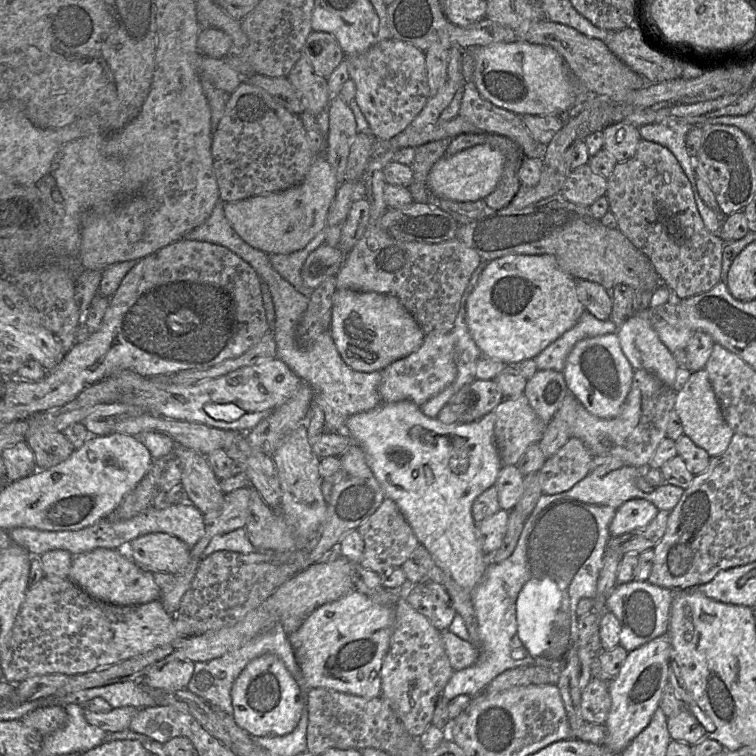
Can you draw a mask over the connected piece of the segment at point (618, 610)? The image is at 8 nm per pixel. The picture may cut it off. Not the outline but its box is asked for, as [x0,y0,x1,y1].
[606,580,676,652]

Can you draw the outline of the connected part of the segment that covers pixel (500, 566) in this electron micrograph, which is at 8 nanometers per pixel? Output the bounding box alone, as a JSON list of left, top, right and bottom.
[443,465,646,702]

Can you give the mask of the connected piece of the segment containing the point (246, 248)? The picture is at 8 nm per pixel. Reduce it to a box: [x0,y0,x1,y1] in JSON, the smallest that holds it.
[183,200,382,432]

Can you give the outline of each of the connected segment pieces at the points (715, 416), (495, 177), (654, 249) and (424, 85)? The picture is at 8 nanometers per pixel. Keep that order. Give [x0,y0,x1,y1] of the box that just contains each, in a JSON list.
[[674,369,734,457],[428,144,506,202],[605,138,725,300],[345,38,430,142]]

